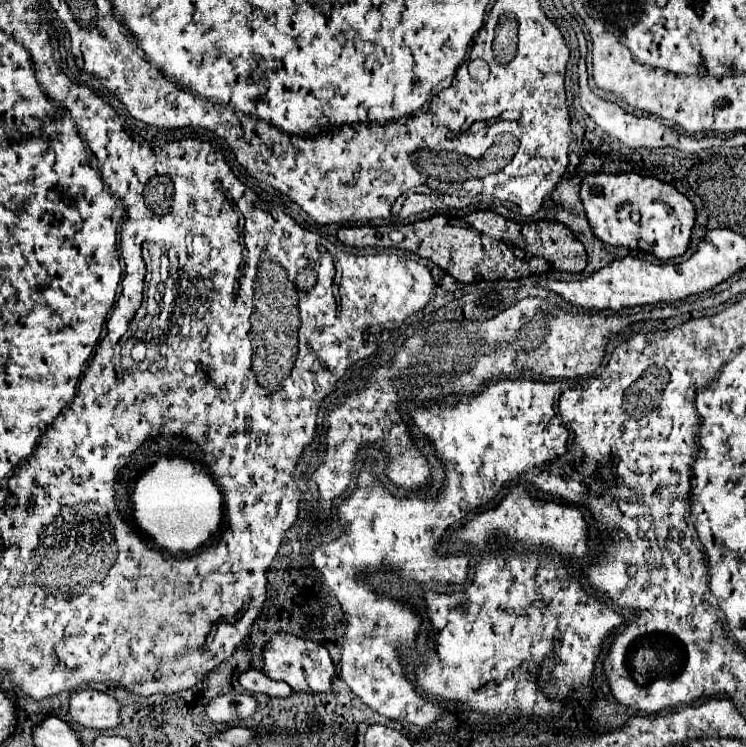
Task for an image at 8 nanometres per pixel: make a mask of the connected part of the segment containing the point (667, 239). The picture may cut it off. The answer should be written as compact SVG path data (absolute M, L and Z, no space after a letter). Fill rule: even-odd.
M636 173L588 175L580 185L580 197L594 235L608 245L640 249L664 261L684 255L690 247L692 227L696 223L694 205L672 185L656 177L642 177ZM634 211L640 213L638 223L630 217Z

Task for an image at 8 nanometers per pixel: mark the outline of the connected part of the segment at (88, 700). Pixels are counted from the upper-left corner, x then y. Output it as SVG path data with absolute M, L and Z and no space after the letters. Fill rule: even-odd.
M82 689L70 697L70 715L76 723L94 729L114 729L122 723L120 703L108 693Z

